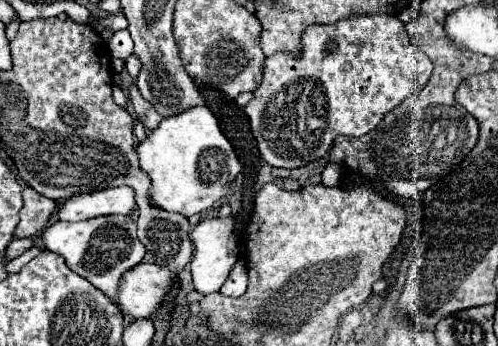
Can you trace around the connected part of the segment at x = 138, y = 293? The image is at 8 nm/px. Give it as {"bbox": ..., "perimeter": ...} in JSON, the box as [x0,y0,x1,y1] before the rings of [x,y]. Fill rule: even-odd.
{"bbox":[117,263,171,319],"perimeter":[[[139,263],[125,279],[121,279],[117,307],[137,319],[151,319],[169,289],[171,271],[167,265]]]}

